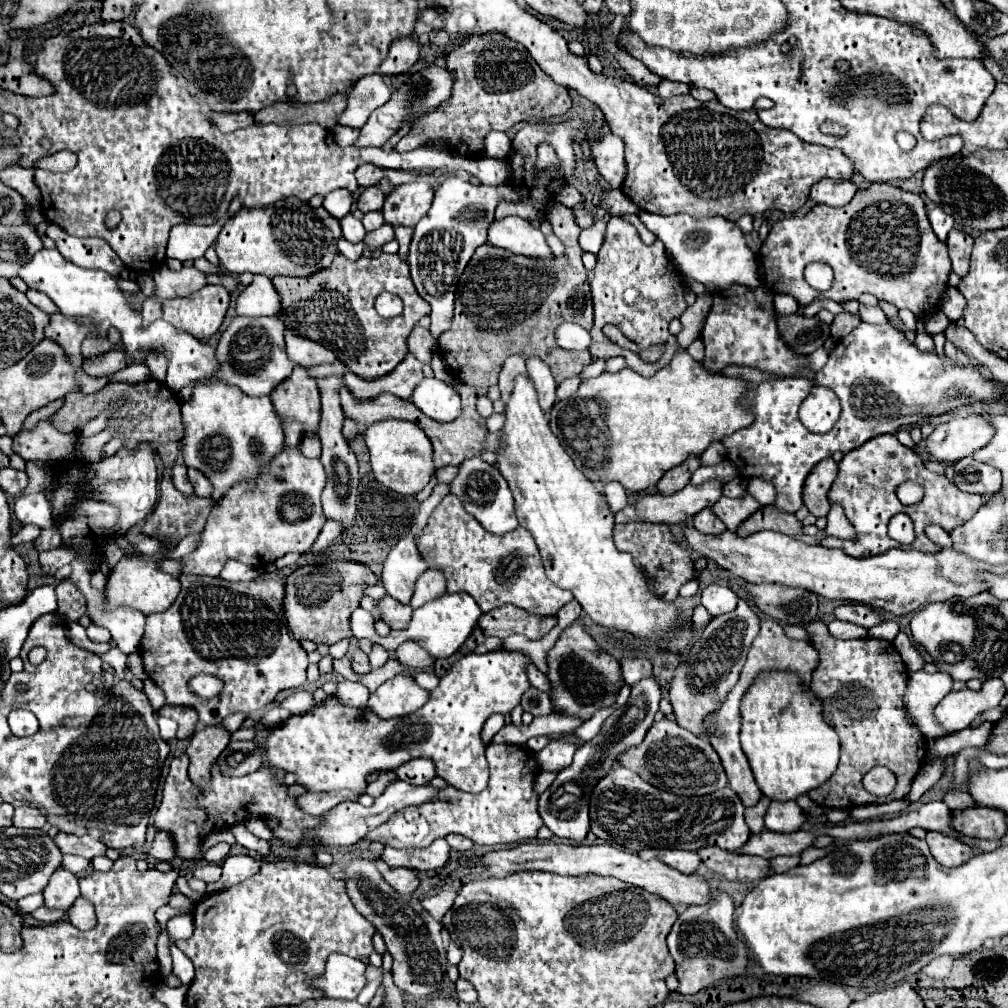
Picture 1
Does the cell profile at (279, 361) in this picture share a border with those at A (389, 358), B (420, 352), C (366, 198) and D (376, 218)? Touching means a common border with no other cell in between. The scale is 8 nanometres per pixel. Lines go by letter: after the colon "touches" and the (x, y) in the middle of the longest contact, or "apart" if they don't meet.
A: touches (283, 321)
B: apart
C: apart
D: apart

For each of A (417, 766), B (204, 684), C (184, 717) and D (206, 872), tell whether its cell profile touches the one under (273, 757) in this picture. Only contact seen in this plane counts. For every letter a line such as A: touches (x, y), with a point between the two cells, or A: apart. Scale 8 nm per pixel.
A: touches (420, 757)
B: apart
C: apart
D: apart

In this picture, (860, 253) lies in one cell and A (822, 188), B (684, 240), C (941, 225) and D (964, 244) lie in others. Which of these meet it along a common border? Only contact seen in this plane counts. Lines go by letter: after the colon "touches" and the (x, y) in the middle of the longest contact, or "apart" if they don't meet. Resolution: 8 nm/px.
A: touches (838, 206)
B: touches (761, 269)
C: touches (932, 227)
D: touches (948, 255)

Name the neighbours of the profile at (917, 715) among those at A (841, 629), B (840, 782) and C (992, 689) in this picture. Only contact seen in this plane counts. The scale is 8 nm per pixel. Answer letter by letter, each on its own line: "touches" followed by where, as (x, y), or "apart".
A: apart
B: touches (907, 710)
C: touches (935, 708)

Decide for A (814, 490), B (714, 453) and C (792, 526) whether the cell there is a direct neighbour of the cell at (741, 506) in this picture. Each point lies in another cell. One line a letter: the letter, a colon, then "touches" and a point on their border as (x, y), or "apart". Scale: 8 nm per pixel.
A: apart
B: apart
C: touches (746, 519)

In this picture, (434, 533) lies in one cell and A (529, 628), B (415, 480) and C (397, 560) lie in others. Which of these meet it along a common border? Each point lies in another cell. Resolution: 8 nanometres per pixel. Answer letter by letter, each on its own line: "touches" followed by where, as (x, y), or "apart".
A: touches (519, 607)
B: apart
C: touches (425, 560)

